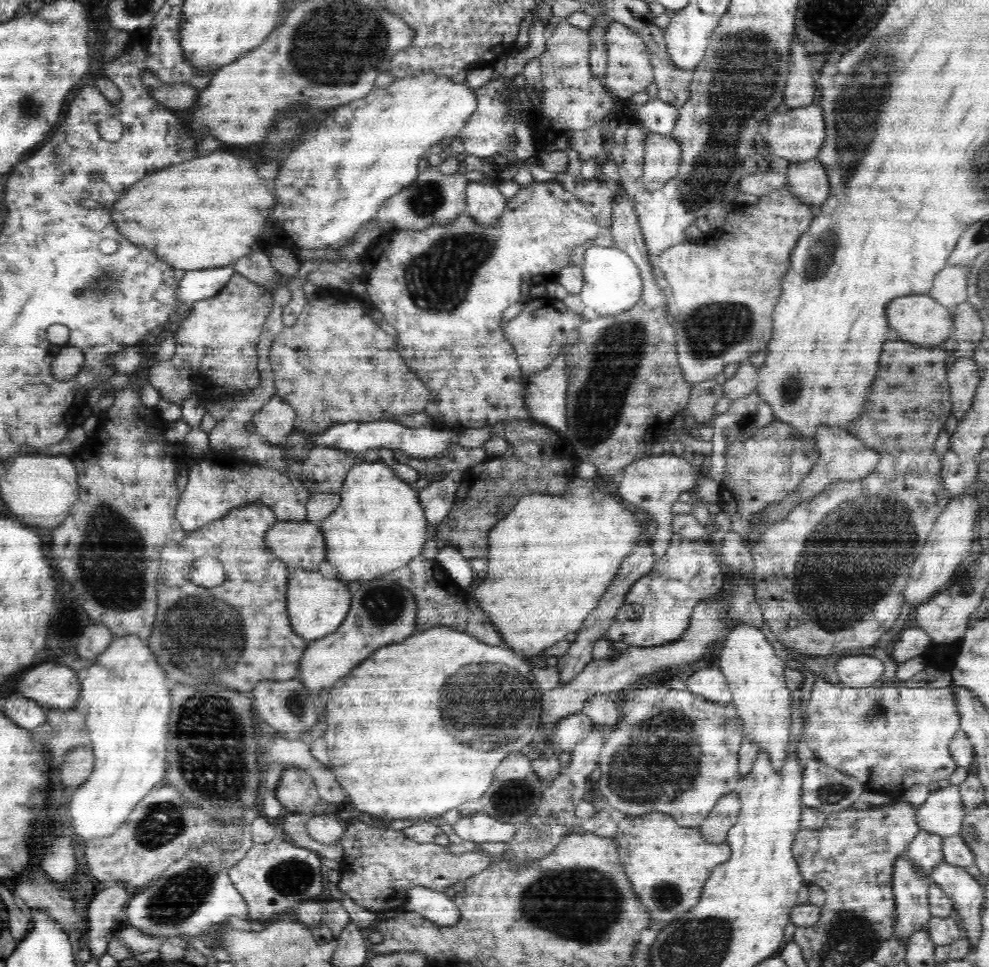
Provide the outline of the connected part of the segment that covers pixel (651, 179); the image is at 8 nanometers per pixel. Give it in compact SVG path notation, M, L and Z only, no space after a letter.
M648 132L644 141L642 189L661 189L668 180L678 174L680 167L680 141L669 134Z

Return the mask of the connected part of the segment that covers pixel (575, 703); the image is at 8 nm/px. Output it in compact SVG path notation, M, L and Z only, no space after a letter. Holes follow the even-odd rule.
M732 575L720 595L708 598L694 608L694 612L690 616L690 626L682 634L680 640L668 642L663 646L633 647L627 651L612 652L607 660L592 660L571 681L559 683L556 688L541 691L542 710L541 724L537 732L538 738L550 739L558 722L580 712L584 702L593 694L610 695L630 687L632 684L638 687L644 683L645 676L654 672L672 670L680 665L694 664L694 662L704 660L704 656L711 653L712 646L715 646L715 649L720 649L723 646L725 638L736 622L744 622L760 628L764 624L765 618L763 610L755 598L755 589L752 588L748 579L744 579L742 575ZM734 579L738 579L740 584L734 583Z

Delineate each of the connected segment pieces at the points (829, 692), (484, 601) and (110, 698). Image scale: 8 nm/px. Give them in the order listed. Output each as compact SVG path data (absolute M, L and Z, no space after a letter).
M813 673L815 683L807 705L806 742L814 756L826 765L854 777L862 787L885 793L897 800L914 784L934 782L946 784L958 767L949 753L949 742L960 730L960 715L952 686L926 687L864 687L850 688L844 684L827 683Z
M576 477L564 494L528 493L489 533L488 574L486 580L470 590L478 604L490 614L492 624L514 652L533 662L547 648L563 640L568 632L577 632L605 591L617 578L624 558L640 546L636 540L644 530L643 517L628 510L622 500L612 496L606 486L596 487L596 480Z
M127 634L121 637L114 637L110 646L93 660L92 665L85 669L81 675L80 684L80 696L81 700L85 703L86 707L86 727L90 731L90 744L94 753L94 772L92 776L74 792L72 800L70 800L70 806L68 806L68 814L72 818L72 824L74 824L74 830L80 838L84 840L90 840L90 838L104 838L104 836L110 836L114 834L114 830L130 816L132 808L164 778L164 772L166 772L166 732L168 732L168 716L170 716L171 706L171 689L166 685L166 673L164 669L156 662L156 656L153 651L148 647L147 640L140 639L138 635Z

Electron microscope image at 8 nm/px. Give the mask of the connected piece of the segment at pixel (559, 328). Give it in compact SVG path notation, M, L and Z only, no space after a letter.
M548 302L544 307L536 308L536 310L524 307L518 316L509 320L503 326L503 331L515 350L523 376L530 378L533 374L548 368L552 360L558 356L558 352L568 346L566 342L568 342L569 333L578 329L582 321L583 318L572 310L560 312Z

